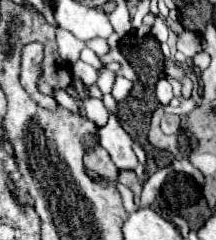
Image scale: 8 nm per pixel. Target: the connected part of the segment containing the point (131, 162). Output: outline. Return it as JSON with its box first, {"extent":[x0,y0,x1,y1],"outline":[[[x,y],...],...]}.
{"extent":[97,112,137,170],"outline":[[[109,112],[109,120],[105,126],[97,128],[99,144],[109,152],[113,164],[119,170],[133,170],[137,166],[137,156],[131,150],[131,136],[121,128],[117,116]]]}

